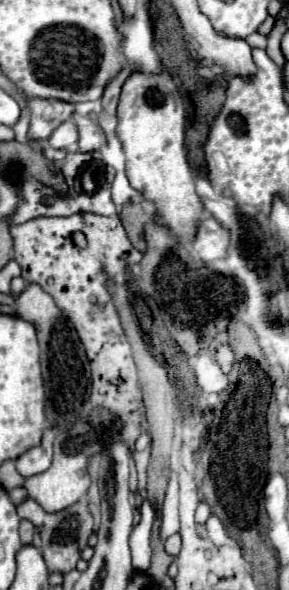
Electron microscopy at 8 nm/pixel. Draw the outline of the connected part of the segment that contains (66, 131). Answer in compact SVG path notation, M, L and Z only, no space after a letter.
M67 120L59 128L55 128L55 132L49 136L49 144L53 148L71 148L77 144L77 138L79 138L79 132L75 128L75 122Z

